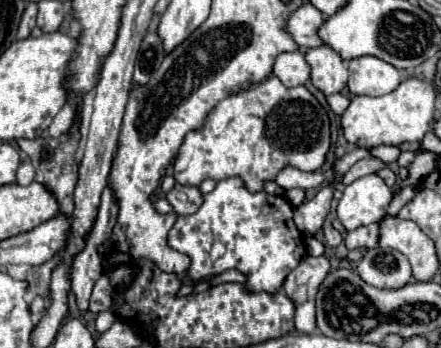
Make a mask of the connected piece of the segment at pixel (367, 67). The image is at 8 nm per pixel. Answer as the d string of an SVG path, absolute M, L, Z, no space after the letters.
M358 57L348 63L348 89L354 95L380 97L400 85L400 71L378 57Z

